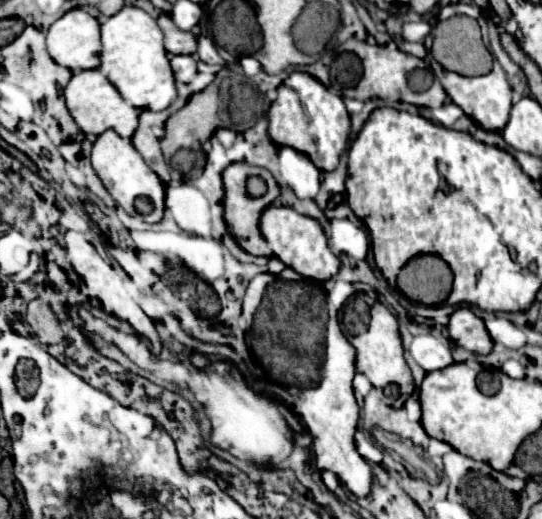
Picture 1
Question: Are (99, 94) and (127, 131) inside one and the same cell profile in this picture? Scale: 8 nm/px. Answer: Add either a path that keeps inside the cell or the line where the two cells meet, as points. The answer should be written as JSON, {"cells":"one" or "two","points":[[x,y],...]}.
{"cells":"one","points":[[111,113]]}

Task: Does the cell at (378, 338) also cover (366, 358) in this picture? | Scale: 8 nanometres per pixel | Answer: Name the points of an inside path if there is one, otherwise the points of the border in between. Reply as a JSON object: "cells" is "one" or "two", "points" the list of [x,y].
{"cells":"one","points":[[372,348]]}

